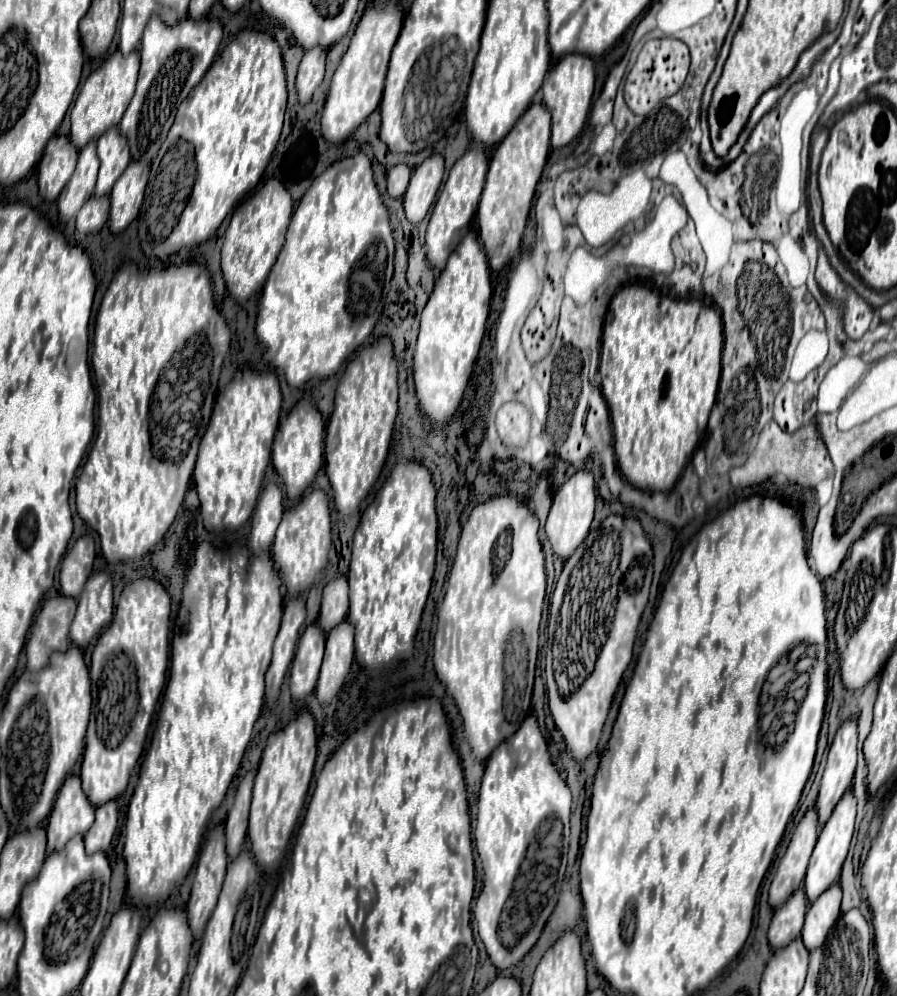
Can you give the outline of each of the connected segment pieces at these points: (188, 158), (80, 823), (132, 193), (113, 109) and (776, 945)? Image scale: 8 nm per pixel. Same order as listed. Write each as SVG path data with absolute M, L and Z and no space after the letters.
M239 32L177 110L175 122L159 152L151 196L147 196L139 216L141 248L153 250L153 256L159 260L169 260L181 248L199 246L215 236L227 214L259 184L279 142L285 106L287 88L279 44L263 32Z
M69 776L59 790L55 810L51 812L47 826L47 846L49 852L61 852L65 844L77 836L85 834L95 820L95 806L85 798L81 790L79 776Z
M131 162L123 172L123 178L115 182L111 192L111 216L109 230L113 234L121 234L139 214L145 186L149 180L149 164L147 162Z
M117 50L113 56L109 56L83 84L73 110L71 110L71 142L81 150L91 140L97 140L103 132L107 132L113 126L119 126L133 94L135 94L135 82L139 74L139 54L129 54L127 60Z
M799 888L779 910L773 912L769 928L769 944L773 950L781 950L801 936L805 912L807 912L807 900L803 888Z

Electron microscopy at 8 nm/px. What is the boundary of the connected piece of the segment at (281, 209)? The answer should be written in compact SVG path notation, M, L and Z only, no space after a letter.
M271 178L259 192L255 192L253 198L233 212L221 250L221 268L227 290L237 304L247 302L265 286L265 280L285 244L285 232L291 222L291 214L293 200L277 178Z

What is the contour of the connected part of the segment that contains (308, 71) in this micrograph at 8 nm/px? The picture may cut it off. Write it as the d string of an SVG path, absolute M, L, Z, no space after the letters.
M311 48L305 52L299 74L297 74L297 98L299 104L309 104L313 98L313 92L319 88L325 76L325 50L323 48Z

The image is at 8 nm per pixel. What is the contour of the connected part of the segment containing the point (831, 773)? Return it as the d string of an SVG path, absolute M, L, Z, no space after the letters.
M853 720L843 722L829 748L825 772L821 778L817 798L819 826L825 826L841 796L851 788L853 772L857 766L858 725Z

